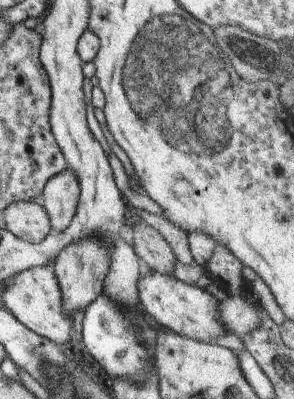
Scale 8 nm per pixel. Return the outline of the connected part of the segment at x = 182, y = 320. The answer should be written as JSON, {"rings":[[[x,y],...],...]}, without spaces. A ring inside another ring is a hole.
{"rings":[[[152,271],[151,275],[137,279],[135,291],[137,291],[137,307],[140,313],[147,314],[179,336],[199,342],[208,342],[225,333],[225,329],[219,321],[219,301],[203,288],[186,285],[174,279],[171,274]]]}

